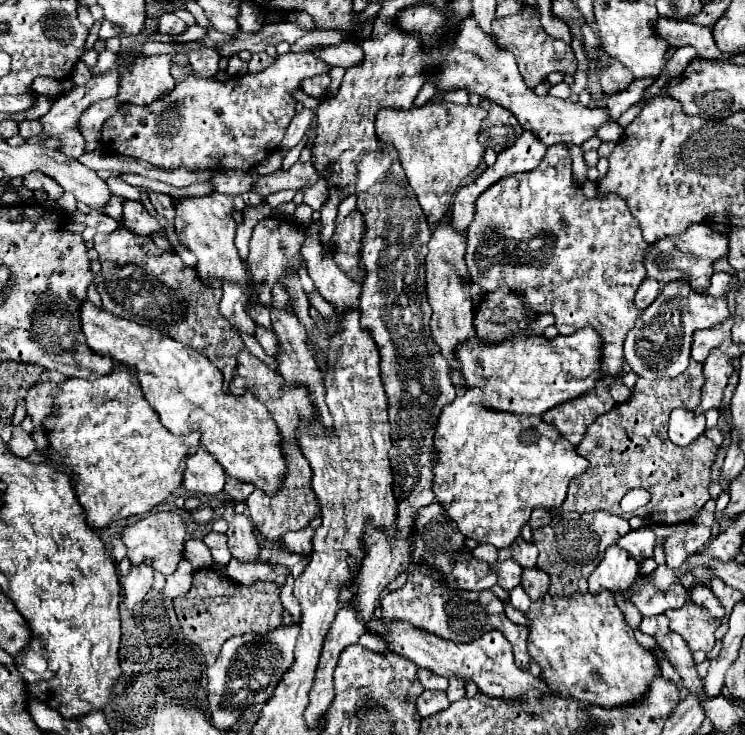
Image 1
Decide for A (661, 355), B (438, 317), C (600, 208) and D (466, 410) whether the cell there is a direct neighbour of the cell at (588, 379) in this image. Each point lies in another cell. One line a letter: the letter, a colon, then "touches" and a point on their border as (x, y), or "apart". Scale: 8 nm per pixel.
A: apart
B: touches (458, 357)
C: touches (600, 342)
D: touches (496, 409)

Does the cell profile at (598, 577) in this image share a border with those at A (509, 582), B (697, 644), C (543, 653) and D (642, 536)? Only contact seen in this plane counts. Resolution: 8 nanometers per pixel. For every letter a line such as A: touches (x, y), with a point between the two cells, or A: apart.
A: apart
B: apart
C: touches (600, 590)
D: touches (628, 552)

